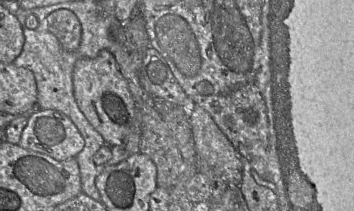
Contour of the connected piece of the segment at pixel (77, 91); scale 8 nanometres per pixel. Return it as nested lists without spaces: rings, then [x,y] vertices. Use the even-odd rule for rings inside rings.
[[[101,50],[95,58],[79,58],[76,61],[73,69],[73,94],[79,109],[100,133],[106,145],[120,145],[128,135],[140,130],[139,110],[127,81],[108,50]]]

